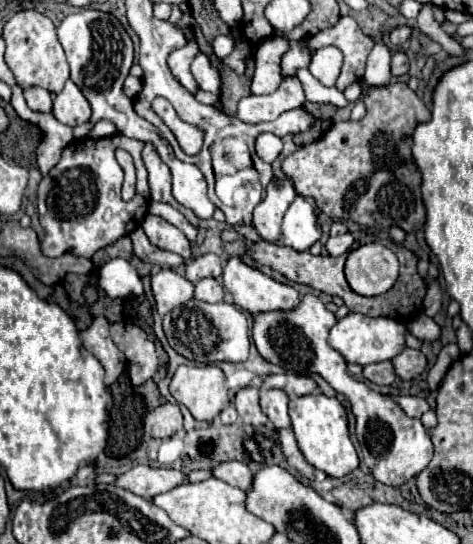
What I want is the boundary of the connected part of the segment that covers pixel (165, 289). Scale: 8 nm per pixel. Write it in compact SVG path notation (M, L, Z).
M160 270L152 274L152 292L156 298L158 312L164 316L172 308L186 304L194 296L194 284L172 270Z

